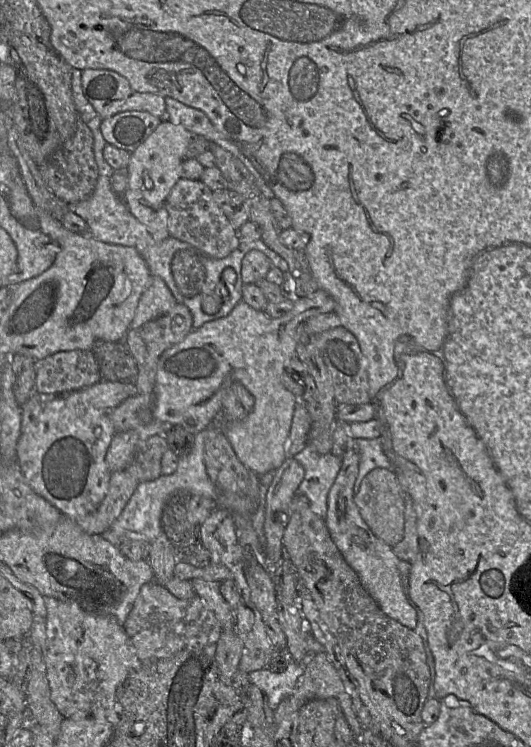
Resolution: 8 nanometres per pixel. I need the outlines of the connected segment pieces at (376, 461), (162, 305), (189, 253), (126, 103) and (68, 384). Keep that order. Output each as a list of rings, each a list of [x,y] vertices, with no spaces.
[[[380,436],[374,439],[355,439],[354,448],[359,454],[358,475],[354,484],[354,494],[358,492],[363,478],[375,468],[392,469],[385,455]]]
[[[152,276],[148,287],[139,300],[131,328],[138,328],[169,312],[176,300],[166,283],[158,276]]]
[[[193,248],[177,251],[171,261],[171,272],[179,292],[188,298],[197,295],[205,280],[200,253]]]
[[[84,69],[82,70],[81,83],[83,94],[98,113],[100,119],[106,119],[125,111],[145,111],[162,119],[166,116],[164,97],[133,90],[128,80],[113,70]]]
[[[90,350],[60,351],[35,362],[36,391],[43,397],[79,391],[101,380]]]

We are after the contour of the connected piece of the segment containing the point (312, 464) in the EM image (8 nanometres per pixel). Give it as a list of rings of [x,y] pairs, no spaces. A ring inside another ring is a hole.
[[[311,445],[294,456],[304,468],[304,478],[297,494],[307,497],[311,510],[326,519],[328,493],[340,471],[342,458],[334,454],[320,454]]]

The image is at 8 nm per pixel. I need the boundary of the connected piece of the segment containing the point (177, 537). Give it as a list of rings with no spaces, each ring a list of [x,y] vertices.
[[[185,491],[172,493],[165,501],[161,513],[161,531],[172,545],[177,561],[185,561],[195,566],[210,563],[212,555],[199,541],[198,525],[187,519],[187,503],[191,495]]]

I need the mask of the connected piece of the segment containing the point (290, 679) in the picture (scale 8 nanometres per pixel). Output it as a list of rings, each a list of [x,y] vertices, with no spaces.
[[[289,657],[282,672],[264,668],[249,673],[249,679],[266,694],[270,707],[274,709],[292,693],[304,671],[305,664],[297,663]]]

